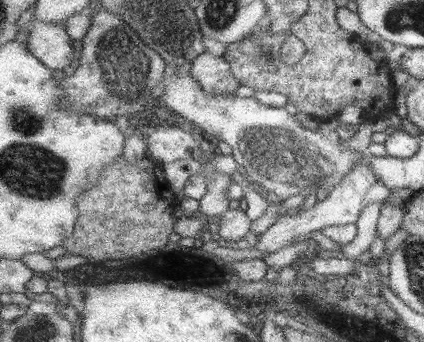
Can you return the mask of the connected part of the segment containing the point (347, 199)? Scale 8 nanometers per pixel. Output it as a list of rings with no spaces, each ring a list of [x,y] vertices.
[[[367,158],[365,161],[361,161],[338,187],[332,189],[324,200],[302,212],[296,214],[285,213],[266,233],[259,234],[257,243],[251,247],[271,254],[278,251],[278,249],[282,249],[282,247],[288,247],[298,237],[306,237],[314,231],[322,232],[323,229],[333,225],[356,224],[361,219],[361,213],[369,205],[373,203],[385,204],[390,195],[392,195],[392,190],[381,182],[371,168],[369,158]]]

